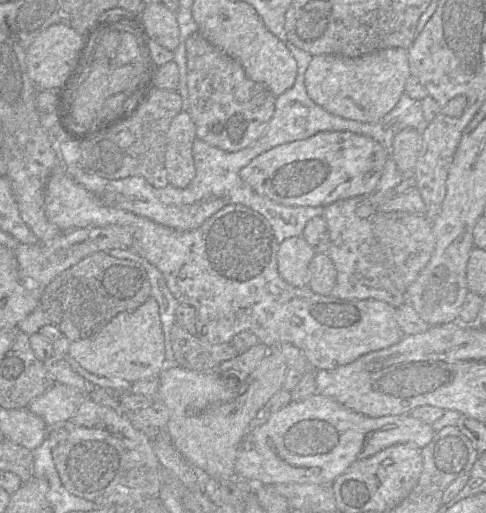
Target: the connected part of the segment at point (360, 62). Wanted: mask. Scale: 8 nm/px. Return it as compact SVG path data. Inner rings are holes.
M391 48L358 57L313 56L305 73L309 97L335 115L364 123L374 123L391 112L405 94L410 77L408 51Z

